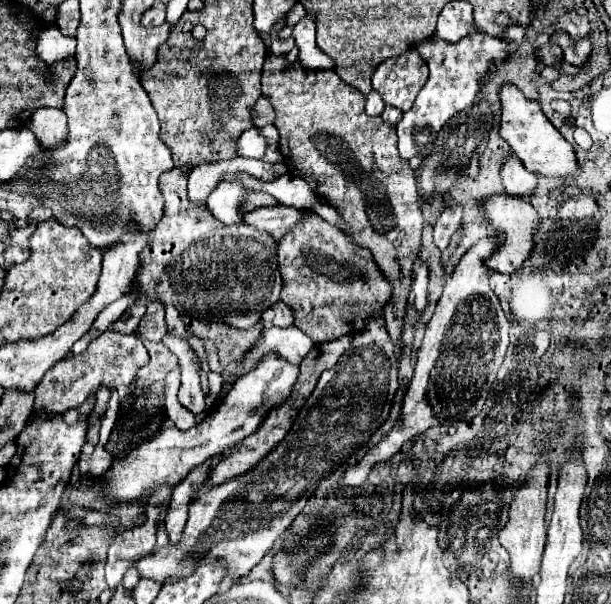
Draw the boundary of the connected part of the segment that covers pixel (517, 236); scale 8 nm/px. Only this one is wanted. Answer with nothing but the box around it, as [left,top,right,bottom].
[484,194,542,274]

